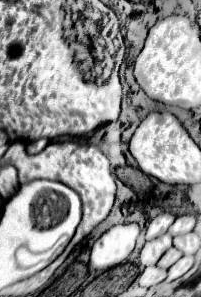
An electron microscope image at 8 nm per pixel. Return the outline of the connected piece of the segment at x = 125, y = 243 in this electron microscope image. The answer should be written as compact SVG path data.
M117 224L109 228L91 248L91 262L89 262L91 276L99 276L109 268L125 264L135 248L137 236L139 224Z

